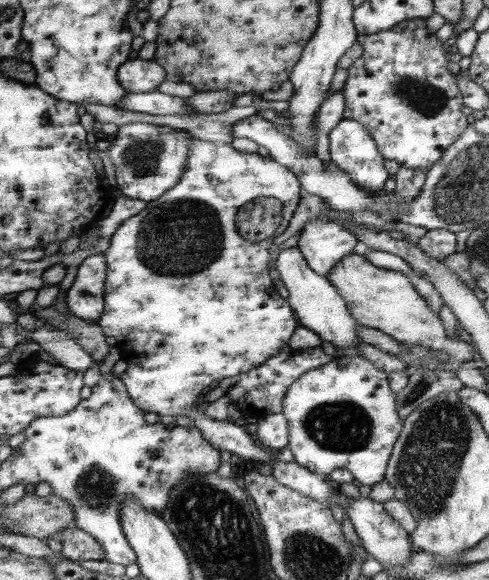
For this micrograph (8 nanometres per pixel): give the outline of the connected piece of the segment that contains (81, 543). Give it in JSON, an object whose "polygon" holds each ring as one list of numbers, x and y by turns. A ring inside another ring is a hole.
{"polygon":[[74,526,63,530,59,534,58,540,62,543,60,553,72,561,102,560,105,556,98,540,81,528]]}

